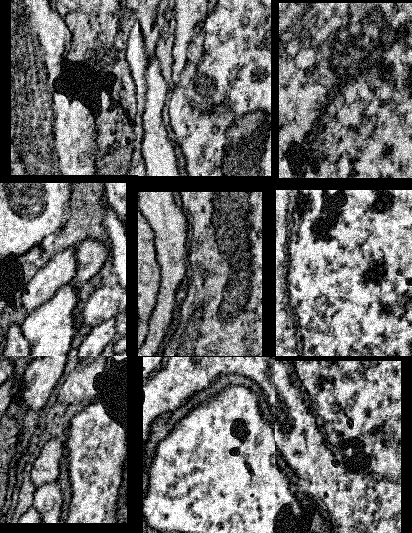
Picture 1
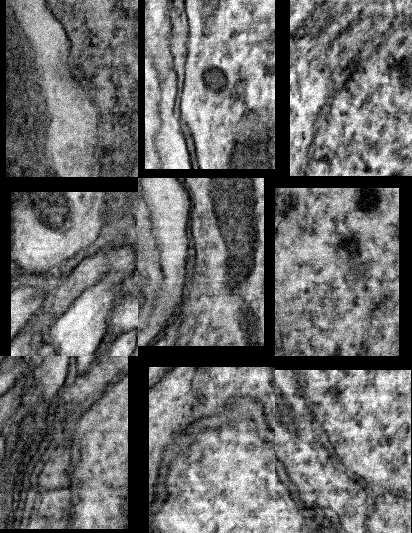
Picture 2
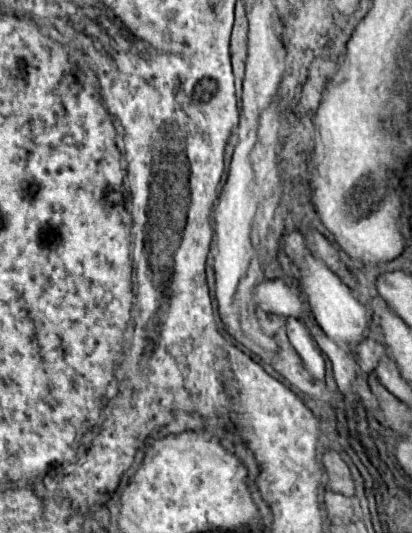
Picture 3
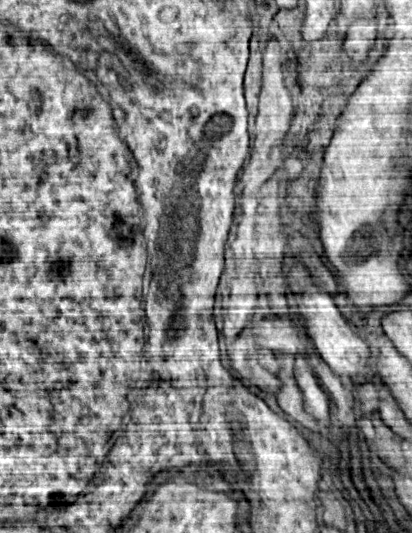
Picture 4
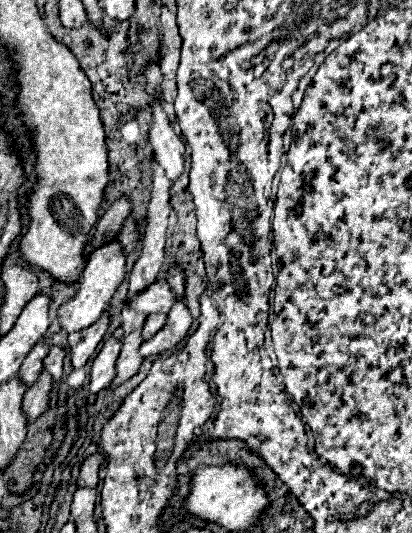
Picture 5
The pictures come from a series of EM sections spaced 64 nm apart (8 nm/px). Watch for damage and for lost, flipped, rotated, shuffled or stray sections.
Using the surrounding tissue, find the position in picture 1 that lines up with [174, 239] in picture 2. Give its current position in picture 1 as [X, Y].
[172, 262]

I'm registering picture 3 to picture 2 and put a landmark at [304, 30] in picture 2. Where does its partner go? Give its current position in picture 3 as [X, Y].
[122, 32]

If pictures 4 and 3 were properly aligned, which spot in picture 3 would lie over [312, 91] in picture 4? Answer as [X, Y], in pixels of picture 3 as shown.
[298, 54]

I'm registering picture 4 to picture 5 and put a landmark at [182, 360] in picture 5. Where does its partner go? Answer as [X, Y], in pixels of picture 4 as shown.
[234, 395]

